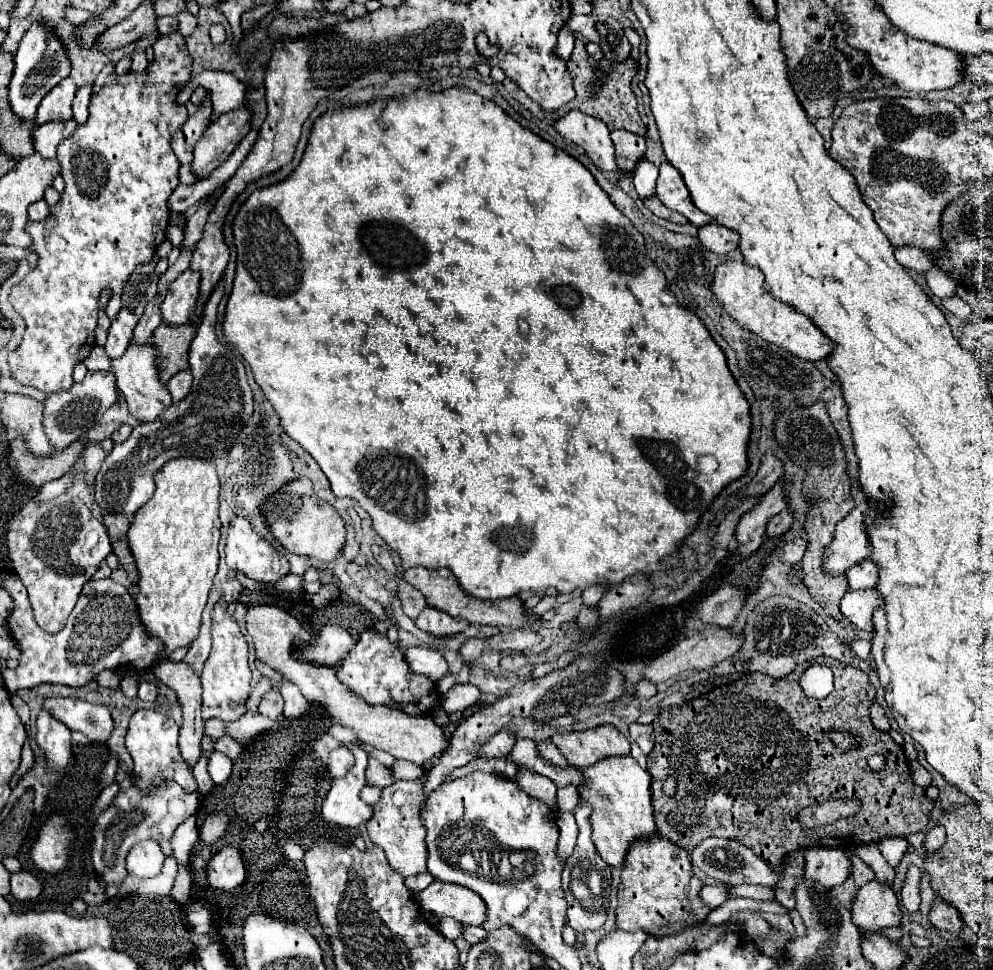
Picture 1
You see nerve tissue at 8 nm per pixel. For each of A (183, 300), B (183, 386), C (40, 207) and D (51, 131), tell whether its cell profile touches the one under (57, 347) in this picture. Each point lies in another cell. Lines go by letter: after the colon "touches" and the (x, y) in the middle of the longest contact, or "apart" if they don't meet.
A: apart
B: apart
C: touches (42, 219)
D: touches (63, 140)

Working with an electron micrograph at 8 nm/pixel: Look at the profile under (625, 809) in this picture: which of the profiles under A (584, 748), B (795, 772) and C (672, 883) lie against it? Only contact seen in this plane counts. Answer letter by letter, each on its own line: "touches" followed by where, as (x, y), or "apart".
A: touches (603, 758)
B: touches (651, 800)
C: touches (632, 843)

